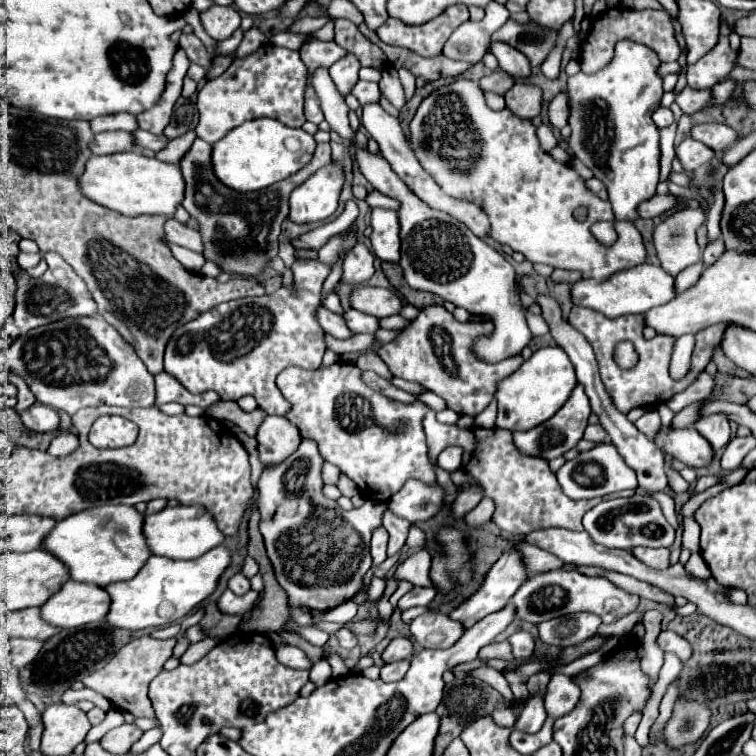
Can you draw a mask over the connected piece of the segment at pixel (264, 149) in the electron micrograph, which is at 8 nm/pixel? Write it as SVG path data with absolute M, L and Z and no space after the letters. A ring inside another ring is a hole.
M255 118L233 128L223 140L213 144L213 170L229 188L255 192L305 168L311 162L315 146L315 138L303 128L289 128L273 118Z

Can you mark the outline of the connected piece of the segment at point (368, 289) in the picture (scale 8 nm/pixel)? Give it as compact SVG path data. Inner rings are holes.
M357 286L351 294L351 306L377 318L399 314L403 308L403 298L393 290L375 286Z

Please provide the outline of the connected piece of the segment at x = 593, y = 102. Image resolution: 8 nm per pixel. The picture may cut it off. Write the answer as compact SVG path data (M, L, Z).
M625 40L615 46L615 60L603 72L569 78L569 124L573 128L569 148L607 186L617 220L635 222L639 218L637 206L655 196L659 184L659 130L651 120L663 96L657 68L655 52Z

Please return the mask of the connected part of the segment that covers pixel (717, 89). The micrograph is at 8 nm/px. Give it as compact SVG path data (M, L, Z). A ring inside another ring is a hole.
M725 80L725 82L719 82L711 88L711 100L713 100L713 106L721 106L725 104L729 98L731 98L731 92L735 90L735 82L733 80Z

